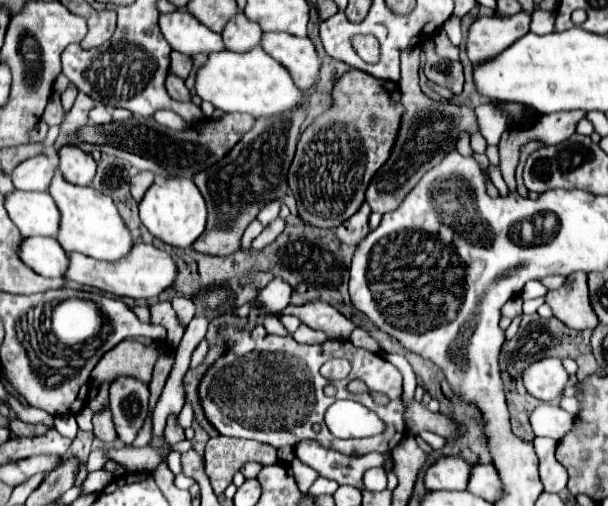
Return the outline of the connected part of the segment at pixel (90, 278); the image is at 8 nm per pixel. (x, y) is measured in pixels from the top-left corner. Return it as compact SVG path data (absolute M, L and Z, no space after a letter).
M133 244L133 248L119 260L107 262L107 260L95 260L85 254L71 252L69 266L65 272L67 280L73 280L77 284L93 286L103 292L109 292L113 296L127 296L127 298L153 298L159 296L169 284L173 284L177 276L177 266L173 264L171 256L151 244Z

